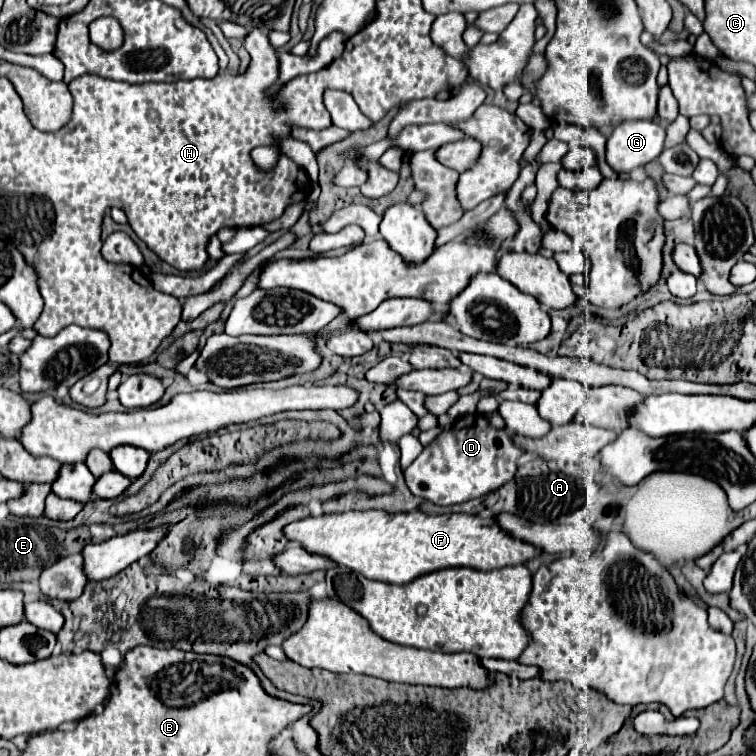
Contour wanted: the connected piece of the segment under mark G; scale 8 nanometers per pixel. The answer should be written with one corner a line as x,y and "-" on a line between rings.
626,120
614,126
606,144
606,160
620,174
644,166
664,150
666,130
652,120

